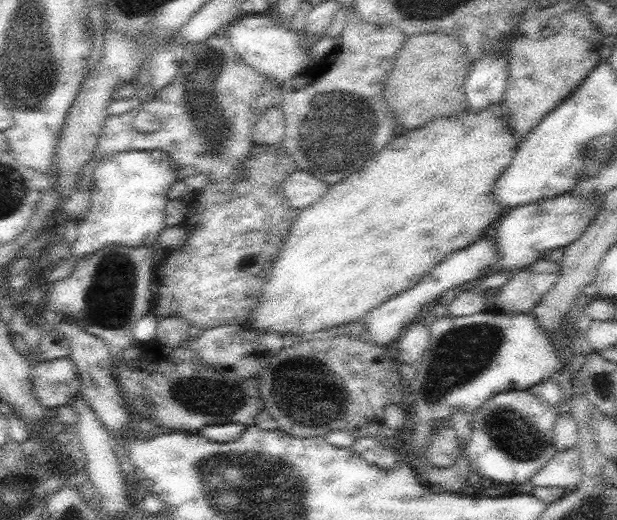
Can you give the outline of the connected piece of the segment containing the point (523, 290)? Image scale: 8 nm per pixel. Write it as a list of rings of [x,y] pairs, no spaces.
[[[549,258],[536,260],[532,265],[519,269],[500,292],[491,306],[491,311],[500,313],[527,312],[555,286],[562,275],[560,261]]]

